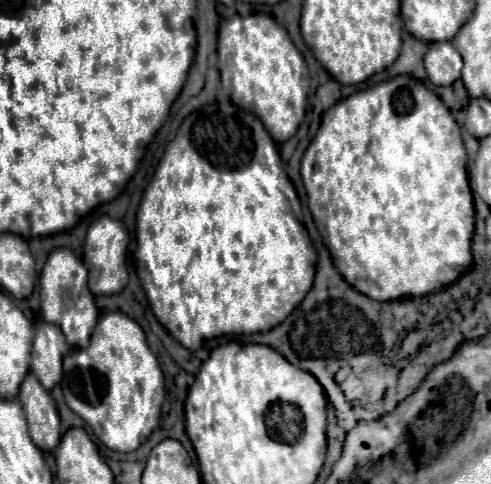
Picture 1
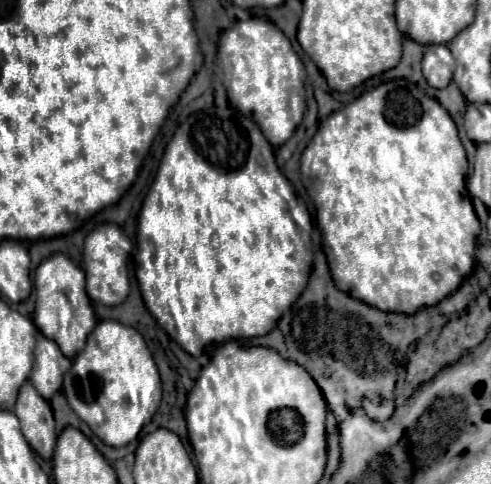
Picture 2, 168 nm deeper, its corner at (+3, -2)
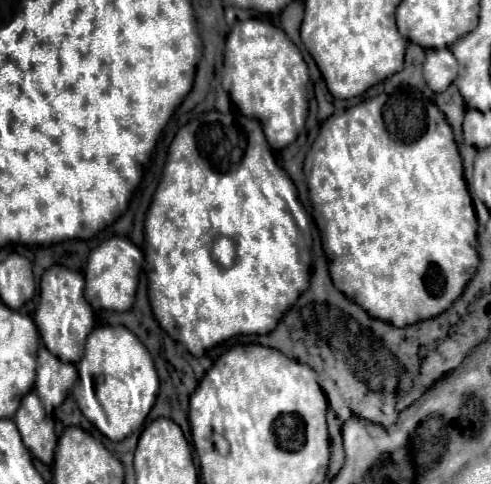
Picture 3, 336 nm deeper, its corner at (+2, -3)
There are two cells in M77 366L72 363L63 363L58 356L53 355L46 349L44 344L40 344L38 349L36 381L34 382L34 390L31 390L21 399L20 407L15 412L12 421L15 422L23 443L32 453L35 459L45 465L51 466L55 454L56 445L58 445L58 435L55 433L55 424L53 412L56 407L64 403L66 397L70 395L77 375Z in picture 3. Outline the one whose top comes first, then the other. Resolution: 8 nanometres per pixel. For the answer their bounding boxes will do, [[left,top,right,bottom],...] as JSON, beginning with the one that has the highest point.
[[34,344,78,415],[12,390,59,466]]

